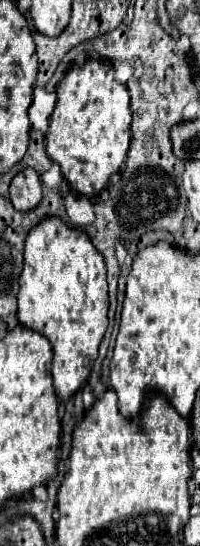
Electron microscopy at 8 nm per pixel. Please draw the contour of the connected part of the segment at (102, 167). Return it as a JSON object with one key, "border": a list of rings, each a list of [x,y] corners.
{"border":[[[86,59],[64,75],[56,87],[56,97],[46,133],[46,153],[60,165],[74,193],[94,197],[126,161],[132,121],[128,89],[114,77],[114,65],[110,61]]]}

